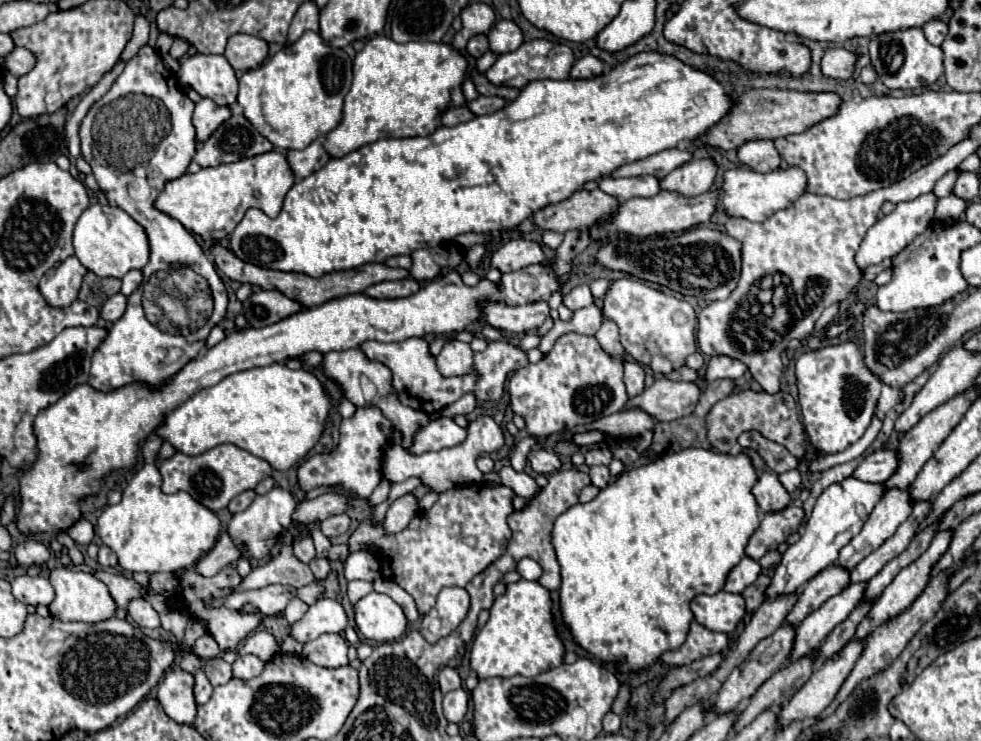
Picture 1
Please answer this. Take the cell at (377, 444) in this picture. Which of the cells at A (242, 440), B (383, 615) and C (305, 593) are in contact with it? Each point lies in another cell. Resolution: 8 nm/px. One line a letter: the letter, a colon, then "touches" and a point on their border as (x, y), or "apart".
A: touches (302, 461)
B: apart
C: apart

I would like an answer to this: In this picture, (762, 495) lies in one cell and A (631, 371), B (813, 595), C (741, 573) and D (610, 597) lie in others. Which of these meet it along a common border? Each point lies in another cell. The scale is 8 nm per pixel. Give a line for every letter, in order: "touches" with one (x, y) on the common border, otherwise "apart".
A: apart
B: apart
C: apart
D: touches (755, 496)

